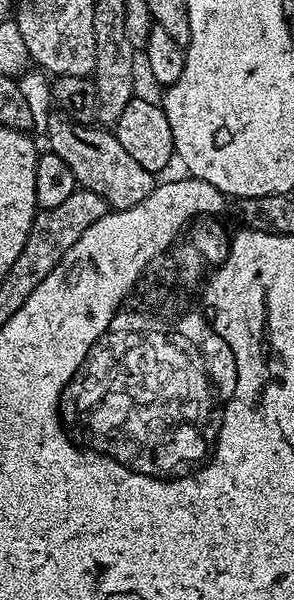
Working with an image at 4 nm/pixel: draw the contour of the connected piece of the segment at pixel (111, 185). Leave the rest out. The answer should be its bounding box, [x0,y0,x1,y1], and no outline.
[45,112,157,210]

